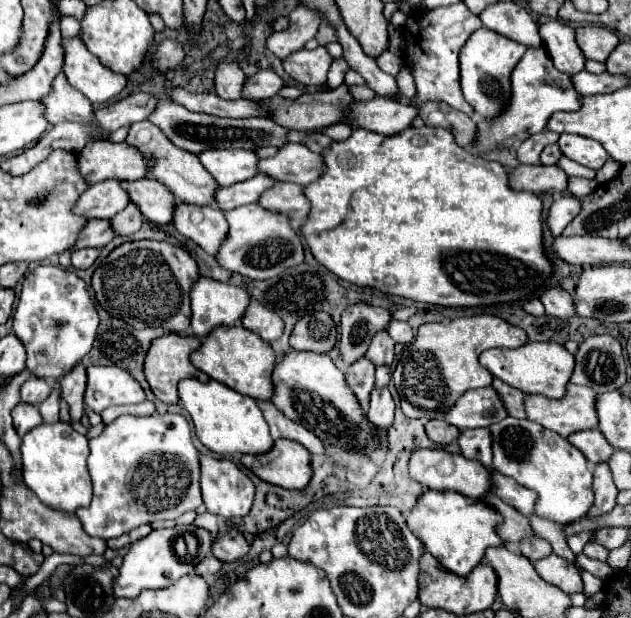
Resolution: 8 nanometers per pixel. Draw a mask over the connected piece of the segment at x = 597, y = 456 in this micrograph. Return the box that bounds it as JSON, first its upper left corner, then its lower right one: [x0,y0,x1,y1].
[570,430,614,464]

